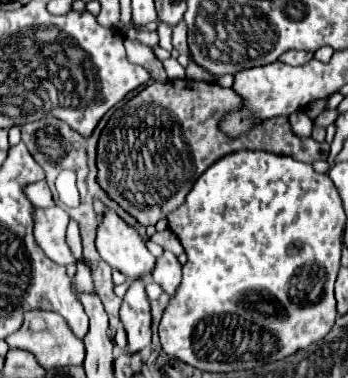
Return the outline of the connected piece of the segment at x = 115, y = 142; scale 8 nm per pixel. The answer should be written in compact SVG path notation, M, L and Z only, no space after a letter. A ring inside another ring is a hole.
M169 80L167 84L151 82L133 98L121 102L119 110L109 116L105 128L101 130L97 142L97 184L101 190L115 200L125 212L129 212L141 226L157 224L169 212L177 210L185 202L185 196L197 182L197 178L219 158L239 152L239 150L265 150L273 154L291 156L299 162L313 164L315 160L327 160L329 144L315 142L313 138L297 136L285 116L269 118L239 138L229 138L225 132L219 130L219 122L233 110L241 108L241 96L233 88L221 88L215 82L195 82L195 80Z

